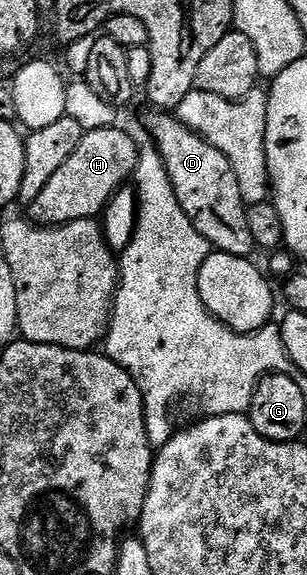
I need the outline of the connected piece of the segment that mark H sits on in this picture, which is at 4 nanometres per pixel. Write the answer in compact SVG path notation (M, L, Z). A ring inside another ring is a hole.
M119 125L86 132L81 137L77 149L73 149L69 161L65 161L65 165L61 165L61 169L57 169L57 173L49 177L49 185L45 185L45 189L41 189L41 193L37 193L37 197L29 204L30 218L40 225L62 225L98 216L112 195L134 176L135 167L141 161L134 137L132 132L124 131Z

